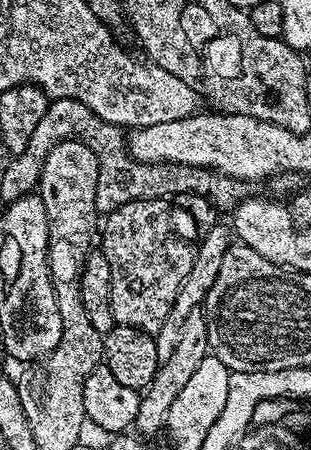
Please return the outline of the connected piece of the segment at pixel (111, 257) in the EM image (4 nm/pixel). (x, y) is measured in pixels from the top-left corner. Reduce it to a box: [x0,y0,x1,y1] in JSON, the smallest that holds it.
[100,197,195,335]

